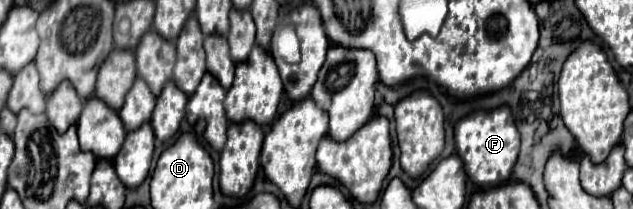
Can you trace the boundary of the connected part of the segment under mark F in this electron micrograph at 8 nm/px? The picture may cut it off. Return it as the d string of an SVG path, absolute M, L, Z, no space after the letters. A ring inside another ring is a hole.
M509 105L493 111L473 111L455 123L455 151L465 163L469 179L481 187L503 185L511 179L519 155L519 131Z

